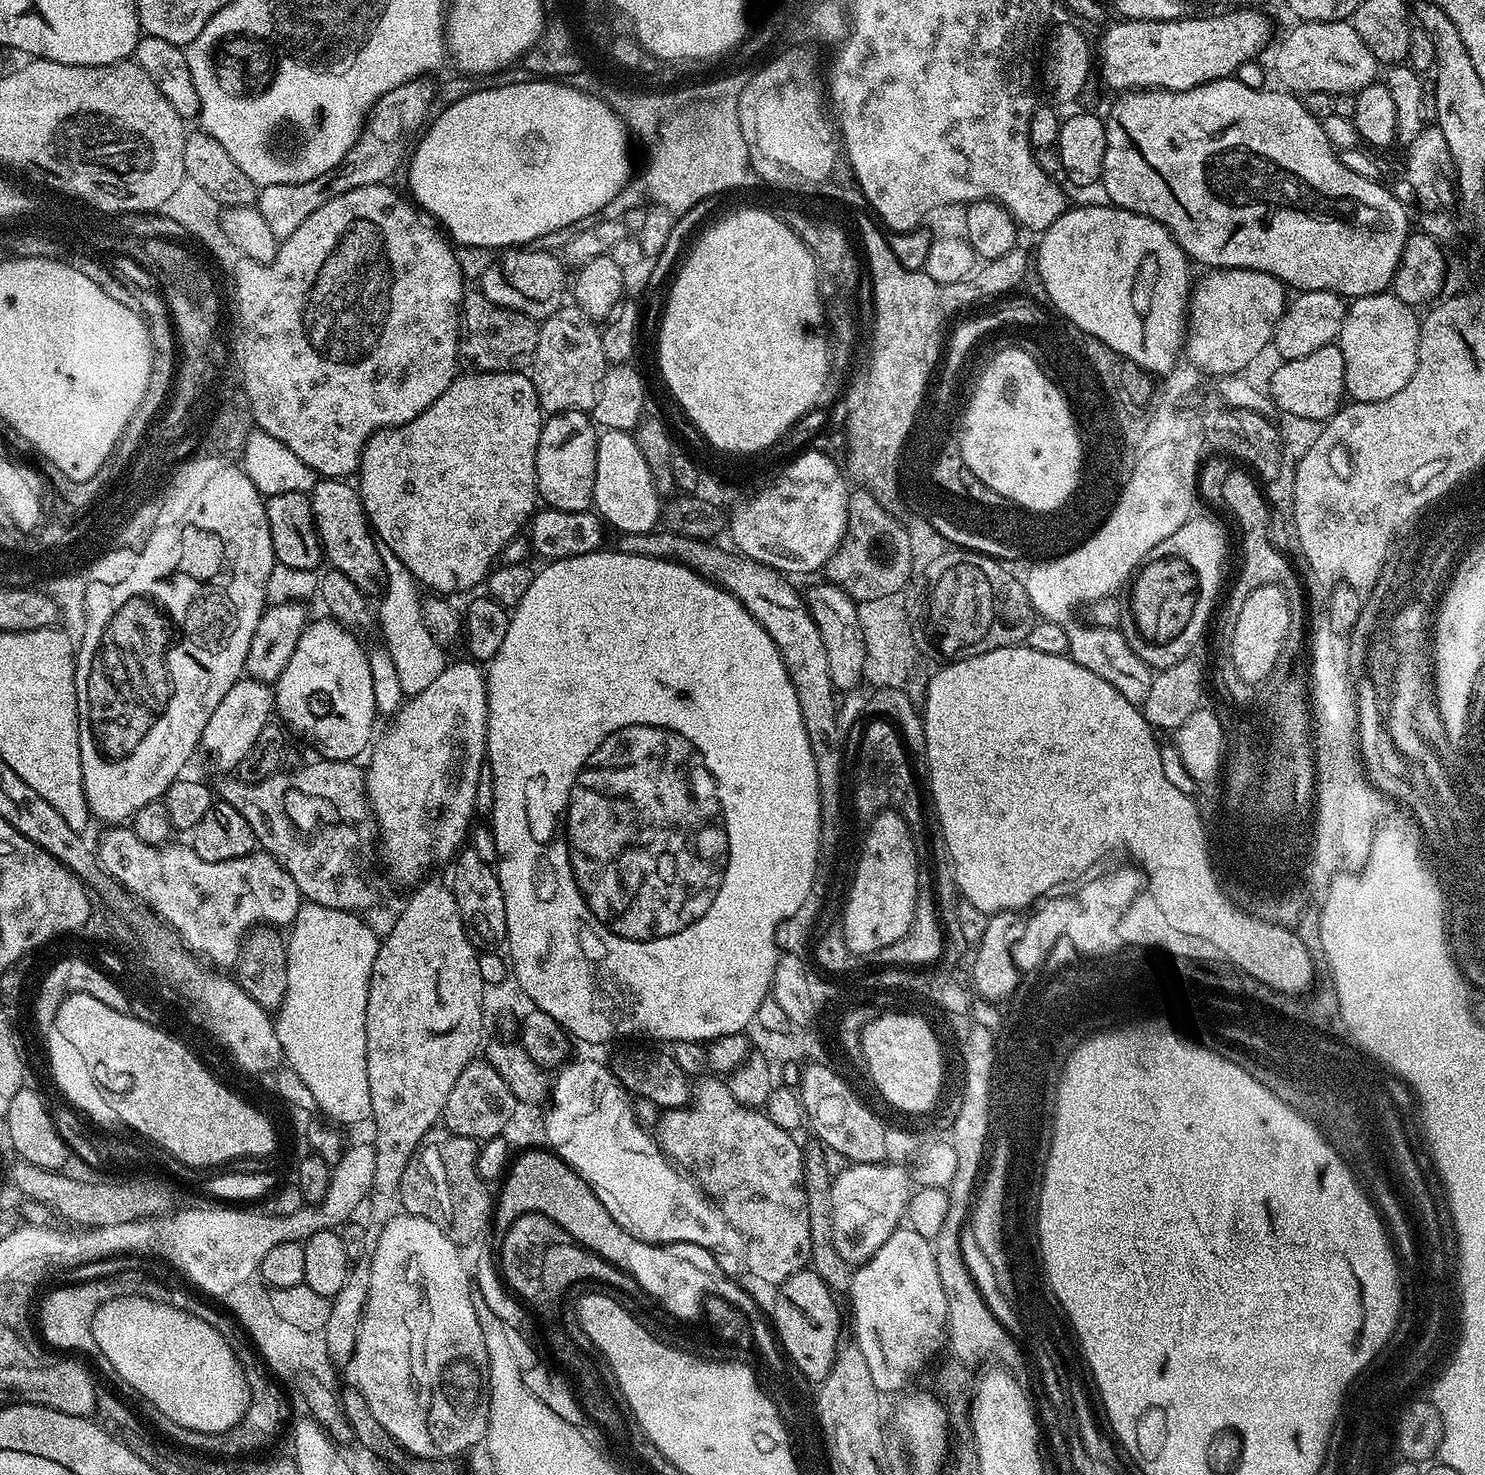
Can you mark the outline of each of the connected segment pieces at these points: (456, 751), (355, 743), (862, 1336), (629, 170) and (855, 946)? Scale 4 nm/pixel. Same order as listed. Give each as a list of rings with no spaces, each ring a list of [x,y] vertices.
[[[471,658],[463,659],[458,661],[457,664],[454,664],[454,662],[449,663],[438,675],[438,678],[435,678],[431,686],[426,686],[426,690],[422,690],[418,694],[409,696],[404,700],[395,715],[387,721],[389,722],[388,729],[381,736],[379,733],[375,737],[374,743],[370,748],[370,753],[372,752],[372,765],[366,768],[364,772],[364,794],[367,796],[368,804],[374,813],[378,829],[378,844],[380,840],[380,852],[384,855],[384,864],[388,867],[389,874],[398,883],[408,884],[407,886],[423,881],[431,873],[428,871],[431,870],[432,863],[440,864],[443,860],[451,861],[457,851],[465,847],[466,841],[469,839],[470,829],[474,824],[474,820],[472,820],[472,807],[476,804],[476,787],[480,784],[480,768],[482,772],[486,764],[486,753],[488,750],[488,681],[485,669],[477,661]]]
[[[331,618],[323,619],[313,619],[305,627],[303,634],[298,638],[298,646],[294,646],[294,652],[290,654],[290,660],[286,662],[286,668],[282,670],[280,676],[276,677],[274,681],[274,695],[276,697],[274,712],[277,717],[281,716],[279,719],[289,729],[292,727],[298,735],[305,736],[320,751],[317,753],[323,759],[355,761],[356,755],[364,747],[364,751],[369,747],[374,736],[372,727],[376,724],[376,718],[378,719],[368,652],[352,637],[355,635],[343,624],[337,624]]]
[[[901,1226],[896,1229],[894,1234],[890,1234],[890,1238],[886,1238],[886,1242],[882,1242],[882,1246],[865,1264],[859,1265],[852,1273],[850,1297],[852,1296],[852,1328],[856,1331],[854,1343],[858,1346],[858,1350],[862,1350],[862,1358],[866,1358],[866,1366],[870,1366],[870,1378],[874,1378],[874,1386],[882,1394],[896,1392],[899,1388],[906,1387],[911,1382],[912,1375],[915,1372],[922,1371],[924,1363],[939,1350],[940,1343],[945,1343],[948,1307],[946,1306],[946,1294],[942,1294],[942,1282],[938,1282],[938,1266],[934,1266],[934,1250],[932,1246],[933,1241],[922,1238],[922,1234],[918,1234],[912,1228]]]
[[[556,78],[524,79],[528,80],[520,80],[517,84],[500,84],[497,88],[480,88],[477,92],[468,92],[465,96],[458,97],[453,104],[446,105],[440,113],[437,111],[425,127],[423,136],[417,140],[416,149],[407,161],[406,169],[408,168],[408,188],[412,191],[410,193],[411,199],[425,213],[428,211],[427,215],[457,245],[465,244],[468,248],[500,248],[496,250],[512,250],[517,246],[531,245],[533,242],[540,241],[544,235],[557,232],[560,229],[571,229],[571,224],[577,223],[576,225],[579,225],[581,222],[600,214],[603,207],[628,185],[628,181],[633,175],[634,167],[632,168],[632,160],[628,157],[630,131],[623,117],[616,113],[611,105],[589,92],[572,88]]]
[[[885,810],[871,817],[868,833],[864,836],[864,845],[860,848],[860,861],[856,864],[856,873],[852,876],[852,889],[848,892],[848,901],[844,904],[844,928],[846,945],[856,958],[872,958],[876,951],[895,942],[910,930],[914,918],[916,891],[922,879],[920,868],[916,865],[916,844],[912,841],[913,829],[909,828],[903,816],[895,810]]]

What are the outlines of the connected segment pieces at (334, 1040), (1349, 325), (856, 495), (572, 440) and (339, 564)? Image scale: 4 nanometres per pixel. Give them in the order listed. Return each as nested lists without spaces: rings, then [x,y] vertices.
[[[307,902],[301,903],[296,919],[290,925],[292,933],[287,933],[286,936],[288,945],[288,953],[286,954],[286,986],[288,989],[284,995],[284,1001],[281,1002],[274,1016],[278,1042],[284,1051],[284,1060],[287,1067],[291,1071],[296,1072],[298,1078],[302,1078],[302,1082],[306,1082],[306,1090],[310,1090],[310,1094],[314,1094],[314,1102],[317,1109],[321,1113],[324,1111],[329,1116],[327,1119],[335,1122],[337,1125],[356,1124],[359,1120],[367,1121],[372,1115],[370,1086],[366,1078],[366,994],[368,993],[368,983],[370,982],[370,970],[374,966],[374,958],[380,949],[380,940],[378,936],[372,933],[371,926],[363,924],[360,920],[363,919],[354,912],[343,912],[330,906],[318,906],[317,904],[309,904]]]
[[[1388,290],[1375,292],[1369,296],[1357,296],[1347,305],[1338,343],[1346,366],[1344,391],[1353,401],[1362,404],[1382,402],[1382,398],[1390,398],[1390,394],[1398,394],[1398,390],[1402,390],[1402,386],[1410,382],[1420,353],[1421,317],[1416,316],[1416,312],[1417,309],[1413,305],[1402,302]]]
[[[864,488],[849,491],[847,526],[839,546],[827,561],[824,574],[857,603],[896,590],[908,570],[908,542],[904,532],[872,502]]]
[[[560,412],[544,421],[536,451],[536,489],[547,507],[571,512],[587,512],[593,507],[598,429],[590,417],[588,412]]]
[[[320,478],[311,490],[312,517],[316,523],[322,556],[327,563],[328,560],[332,563],[329,565],[335,571],[346,574],[346,578],[350,578],[350,582],[354,582],[354,586],[366,594],[379,593],[385,583],[385,573],[378,554],[377,539],[364,513],[359,491],[348,483],[344,478]]]

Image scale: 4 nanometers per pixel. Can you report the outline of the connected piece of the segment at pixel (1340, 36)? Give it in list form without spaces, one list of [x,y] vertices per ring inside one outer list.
[[[1305,20],[1297,23],[1296,28],[1289,33],[1291,39],[1284,44],[1284,48],[1280,49],[1279,55],[1274,61],[1276,76],[1284,83],[1281,85],[1287,91],[1293,94],[1324,91],[1334,97],[1347,92],[1358,93],[1377,79],[1378,62],[1374,58],[1374,54],[1370,54],[1366,42],[1362,42],[1362,38],[1358,38],[1352,23],[1342,20]]]

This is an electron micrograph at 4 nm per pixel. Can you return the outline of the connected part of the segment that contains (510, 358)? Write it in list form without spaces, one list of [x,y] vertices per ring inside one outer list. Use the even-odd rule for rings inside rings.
[[[483,294],[465,295],[460,310],[459,355],[473,369],[481,372],[518,372],[531,365],[540,326],[531,316],[518,310],[503,308],[490,302]]]

